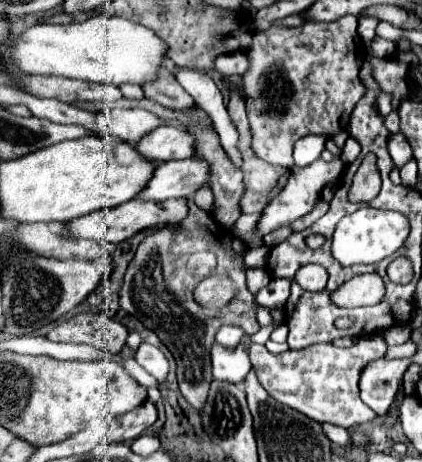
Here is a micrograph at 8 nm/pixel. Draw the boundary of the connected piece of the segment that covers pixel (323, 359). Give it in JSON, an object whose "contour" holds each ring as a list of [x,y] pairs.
{"contour":[[[370,334],[360,338],[350,348],[336,348],[334,344],[314,344],[302,350],[286,350],[278,356],[270,354],[262,344],[254,344],[250,336],[244,336],[240,340],[240,346],[248,350],[258,382],[276,402],[290,406],[316,422],[330,422],[342,428],[366,424],[378,416],[376,412],[370,412],[370,408],[362,402],[358,382],[362,370],[370,362],[386,356],[388,344],[382,338]]]}

